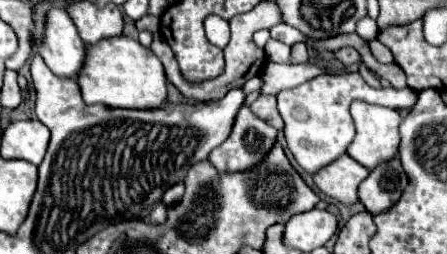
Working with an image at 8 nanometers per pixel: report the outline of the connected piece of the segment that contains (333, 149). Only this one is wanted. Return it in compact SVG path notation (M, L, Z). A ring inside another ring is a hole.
M359 72L353 74L325 74L317 76L313 80L307 80L295 88L281 90L277 94L279 114L285 120L285 140L299 162L301 168L305 168L309 174L315 174L323 166L337 160L341 154L347 152L347 146L351 144L355 136L355 126L349 114L349 104L353 100L365 100L369 104L387 104L395 110L399 108L411 108L417 102L417 94L413 94L409 88L397 90L397 88L371 88Z

